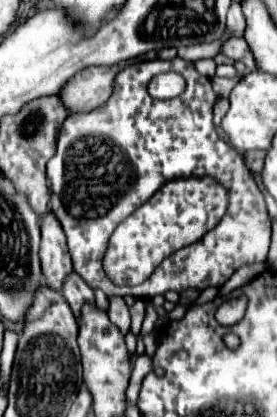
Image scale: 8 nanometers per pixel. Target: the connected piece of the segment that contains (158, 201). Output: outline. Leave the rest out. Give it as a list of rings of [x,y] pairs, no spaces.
[[[212,176],[178,178],[166,182],[142,208],[126,218],[112,234],[104,270],[116,286],[136,286],[148,279],[155,268],[178,248],[198,242],[212,230],[228,206],[228,190]]]

